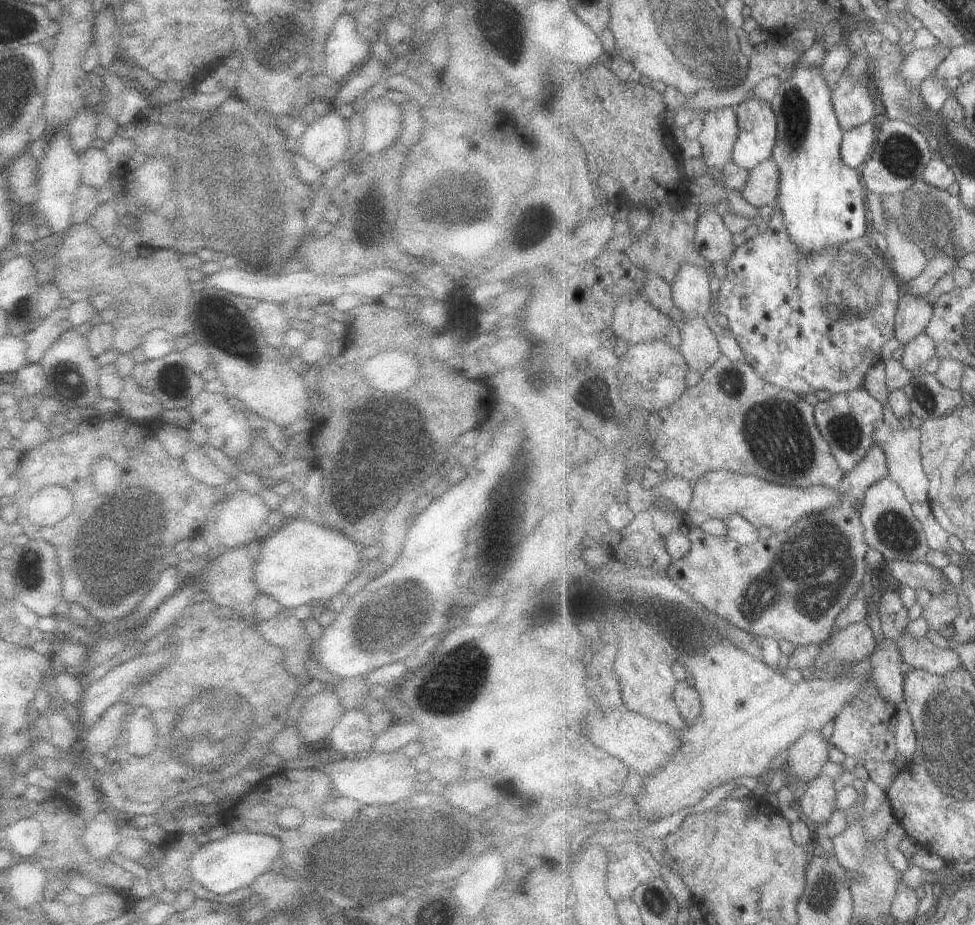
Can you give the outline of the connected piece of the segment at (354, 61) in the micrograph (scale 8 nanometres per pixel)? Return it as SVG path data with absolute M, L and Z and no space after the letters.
M341 13L338 17L324 44L325 74L333 82L341 82L369 58L369 44L355 32L351 16Z

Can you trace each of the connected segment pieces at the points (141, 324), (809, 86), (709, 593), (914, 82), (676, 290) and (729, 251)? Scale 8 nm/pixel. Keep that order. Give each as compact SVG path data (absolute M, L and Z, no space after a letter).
M71 224L58 249L57 270L54 282L62 297L77 302L97 293L106 293L119 300L117 316L112 323L114 330L111 349L119 354L131 352L139 346L145 332L163 328L173 334L175 350L181 353L193 343L195 336L187 320L187 298L191 296L191 281L173 248L153 248L147 245L125 249L122 245L111 248L89 224Z
M822 66L799 68L781 83L777 96L770 102L778 118L778 139L772 158L779 164L781 188L775 204L781 209L782 219L795 246L804 255L813 255L829 247L845 245L867 236L869 213L865 194L867 191L859 169L851 168L842 159L841 143L844 130L834 110L832 90L822 73Z
M874 443L838 486L837 490L842 494L840 503L811 516L805 516L797 522L797 526L791 526L787 532L772 532L770 537L752 545L741 544L729 538L728 534L710 535L699 527L690 526L687 535L692 544L691 550L683 558L673 559L667 573L697 603L723 616L735 627L747 630L751 636L790 641L795 647L811 643L819 645L832 635L837 617L856 597L867 574L865 554L870 546L865 538L860 509L855 506L863 502L865 493L876 482L887 476L887 456L885 451Z
M939 41L935 46L926 49L916 49L905 53L901 65L902 75L910 87L919 87L922 82L934 74L937 67L949 56L952 46Z
M682 263L676 279L668 285L669 297L685 314L709 316L714 292L709 286L710 274L699 265Z
M714 209L697 218L694 244L713 264L723 263L727 266L736 251L731 230Z

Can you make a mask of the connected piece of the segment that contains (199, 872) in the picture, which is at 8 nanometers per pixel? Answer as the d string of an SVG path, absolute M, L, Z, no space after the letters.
M233 832L221 840L203 839L200 847L189 859L189 870L192 882L199 883L213 894L227 894L237 888L251 884L261 873L279 865L281 843L274 836L253 834L253 832Z

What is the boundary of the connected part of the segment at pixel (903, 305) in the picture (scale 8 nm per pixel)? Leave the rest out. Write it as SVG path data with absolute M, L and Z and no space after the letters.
M906 292L896 312L896 339L903 345L915 340L926 330L933 315L934 305L929 304L925 297Z

